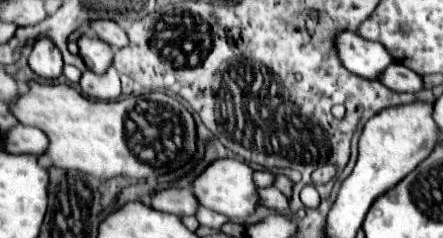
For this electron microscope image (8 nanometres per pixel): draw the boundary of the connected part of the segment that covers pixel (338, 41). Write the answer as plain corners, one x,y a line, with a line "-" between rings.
342,30
334,36
334,46
340,62
358,76
376,80
378,74
392,64
392,56
386,52
384,46
360,38
360,34

